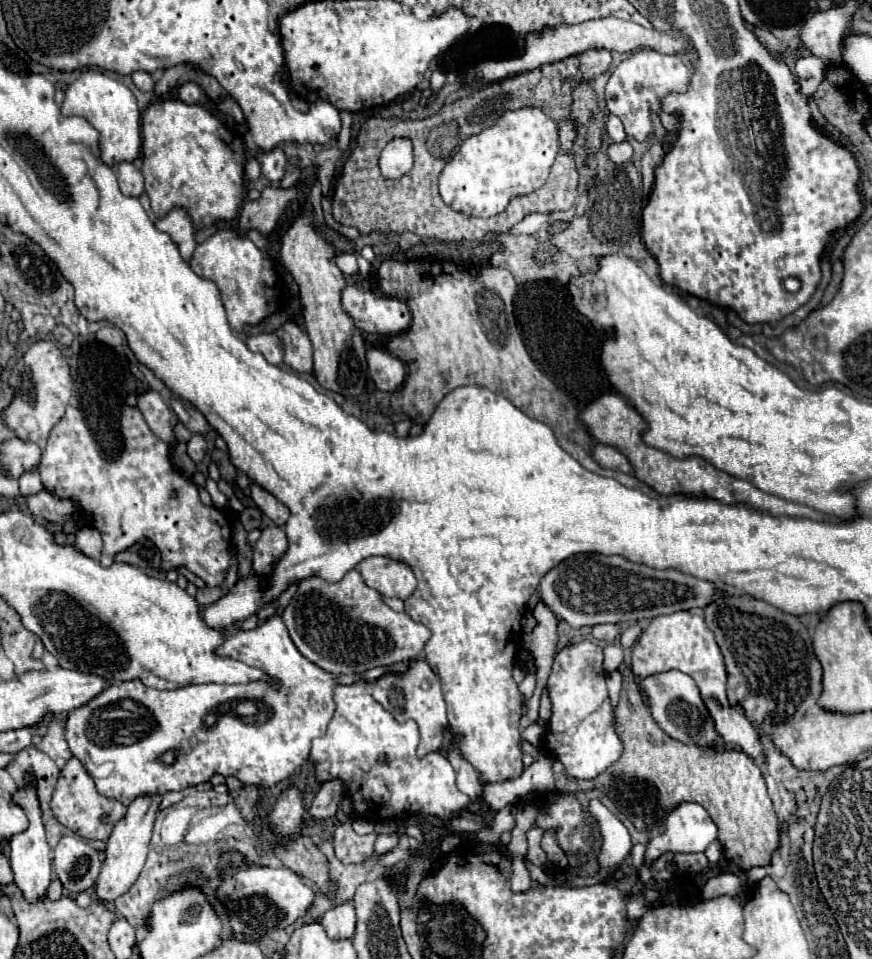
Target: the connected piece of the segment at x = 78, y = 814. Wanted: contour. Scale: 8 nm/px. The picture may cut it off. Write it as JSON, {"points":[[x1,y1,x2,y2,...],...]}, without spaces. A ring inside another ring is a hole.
{"points":[[71,757,67,761,67,765,61,769,61,775,59,775,53,799,51,799,51,811,53,811,55,819,59,819,61,825,69,827,75,835,107,841,113,827,125,817,127,807,115,799,101,795,95,789,95,783,93,783,91,775,85,771,85,767,77,759]]}

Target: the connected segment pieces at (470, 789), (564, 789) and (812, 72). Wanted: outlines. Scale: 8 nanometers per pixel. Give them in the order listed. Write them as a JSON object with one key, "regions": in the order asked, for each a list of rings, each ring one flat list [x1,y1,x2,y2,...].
{"regions":[[[457,749,449,751,449,761,457,773,457,789,465,795,469,795,471,803,475,803,477,799,481,799,483,795,483,785,477,779,477,773,473,771,473,767,469,763,465,763,465,759,461,759,461,755,457,753]],[[555,761,553,771,555,771,555,785,557,785,557,791,561,791,561,793,571,793,571,791,573,791,573,785,571,785,571,783,573,783,573,781,581,781,581,779,569,777,567,771,565,771,565,767,561,765,561,761]],[[807,55,807,57,797,59,793,73,801,87,801,93,811,97,817,91,817,87,821,85,821,81,825,79,825,63,821,63,821,59,817,59,813,55]]]}

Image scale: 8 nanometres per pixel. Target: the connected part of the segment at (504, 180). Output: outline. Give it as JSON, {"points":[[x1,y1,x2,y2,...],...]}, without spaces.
{"points":[[525,107,519,111,507,111,505,115,501,115,501,119,493,127,481,131,479,135,471,135,469,139,465,139,459,151,451,157,451,161,447,163,439,179,441,199,453,211,459,211,467,217,493,217,509,205,509,199,513,195,527,195,545,183,551,171,551,165,555,161,557,149,559,149,557,125,549,115,533,107]]}

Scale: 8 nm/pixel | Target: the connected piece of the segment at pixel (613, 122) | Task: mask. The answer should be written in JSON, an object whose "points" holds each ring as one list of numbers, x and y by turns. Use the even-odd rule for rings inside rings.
{"points":[[609,115,607,133,609,133,609,137,611,137,615,143,621,143,621,141,627,139,627,135,625,135,625,131,623,131,623,123,621,123,615,115]]}

